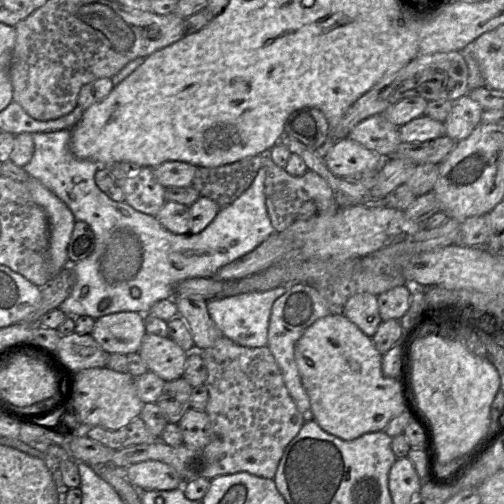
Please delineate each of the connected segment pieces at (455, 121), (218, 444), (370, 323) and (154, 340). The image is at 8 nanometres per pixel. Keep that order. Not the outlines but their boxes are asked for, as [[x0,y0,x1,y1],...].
[[444,95,483,142],[111,336,305,482],[342,293,382,337],[138,333,189,382]]

